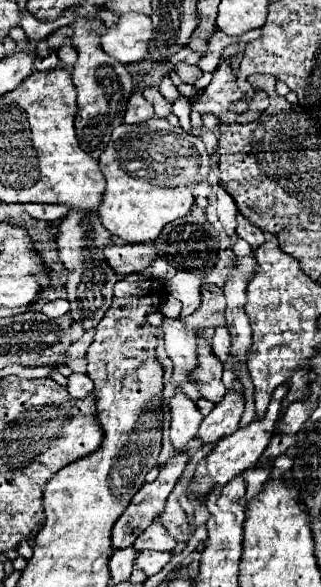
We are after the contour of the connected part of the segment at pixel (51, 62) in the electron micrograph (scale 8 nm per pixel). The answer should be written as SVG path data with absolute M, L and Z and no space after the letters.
M49 53L47 57L37 57L37 63L35 63L37 71L49 71L49 69L55 69L55 67L59 67L57 53Z

